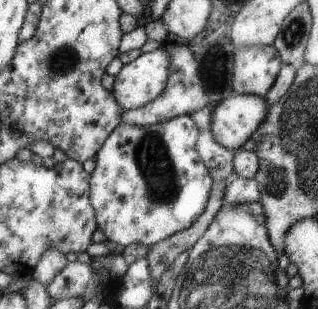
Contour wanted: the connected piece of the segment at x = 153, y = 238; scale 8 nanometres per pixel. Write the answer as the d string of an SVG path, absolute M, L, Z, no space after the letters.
M189 113L152 126L119 124L111 132L96 153L96 166L89 178L89 201L106 240L123 247L132 243L151 247L186 230L205 211L214 180L196 150L199 132Z

